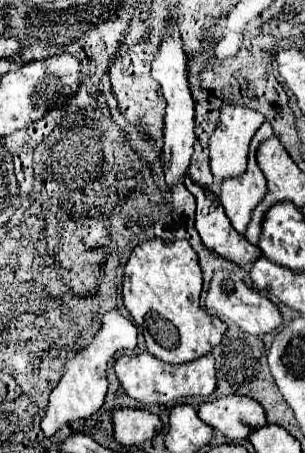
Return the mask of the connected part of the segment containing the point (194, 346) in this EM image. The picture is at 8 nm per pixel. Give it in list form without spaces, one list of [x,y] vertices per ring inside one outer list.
[[[159,238],[141,242],[133,248],[127,264],[125,264],[125,276],[123,276],[123,302],[135,322],[139,324],[147,350],[167,362],[167,364],[185,364],[191,360],[197,360],[199,356],[209,354],[223,338],[227,326],[221,318],[207,314],[201,304],[201,286],[203,286],[203,276],[201,268],[197,262],[195,250],[189,246],[187,240],[164,241]]]

